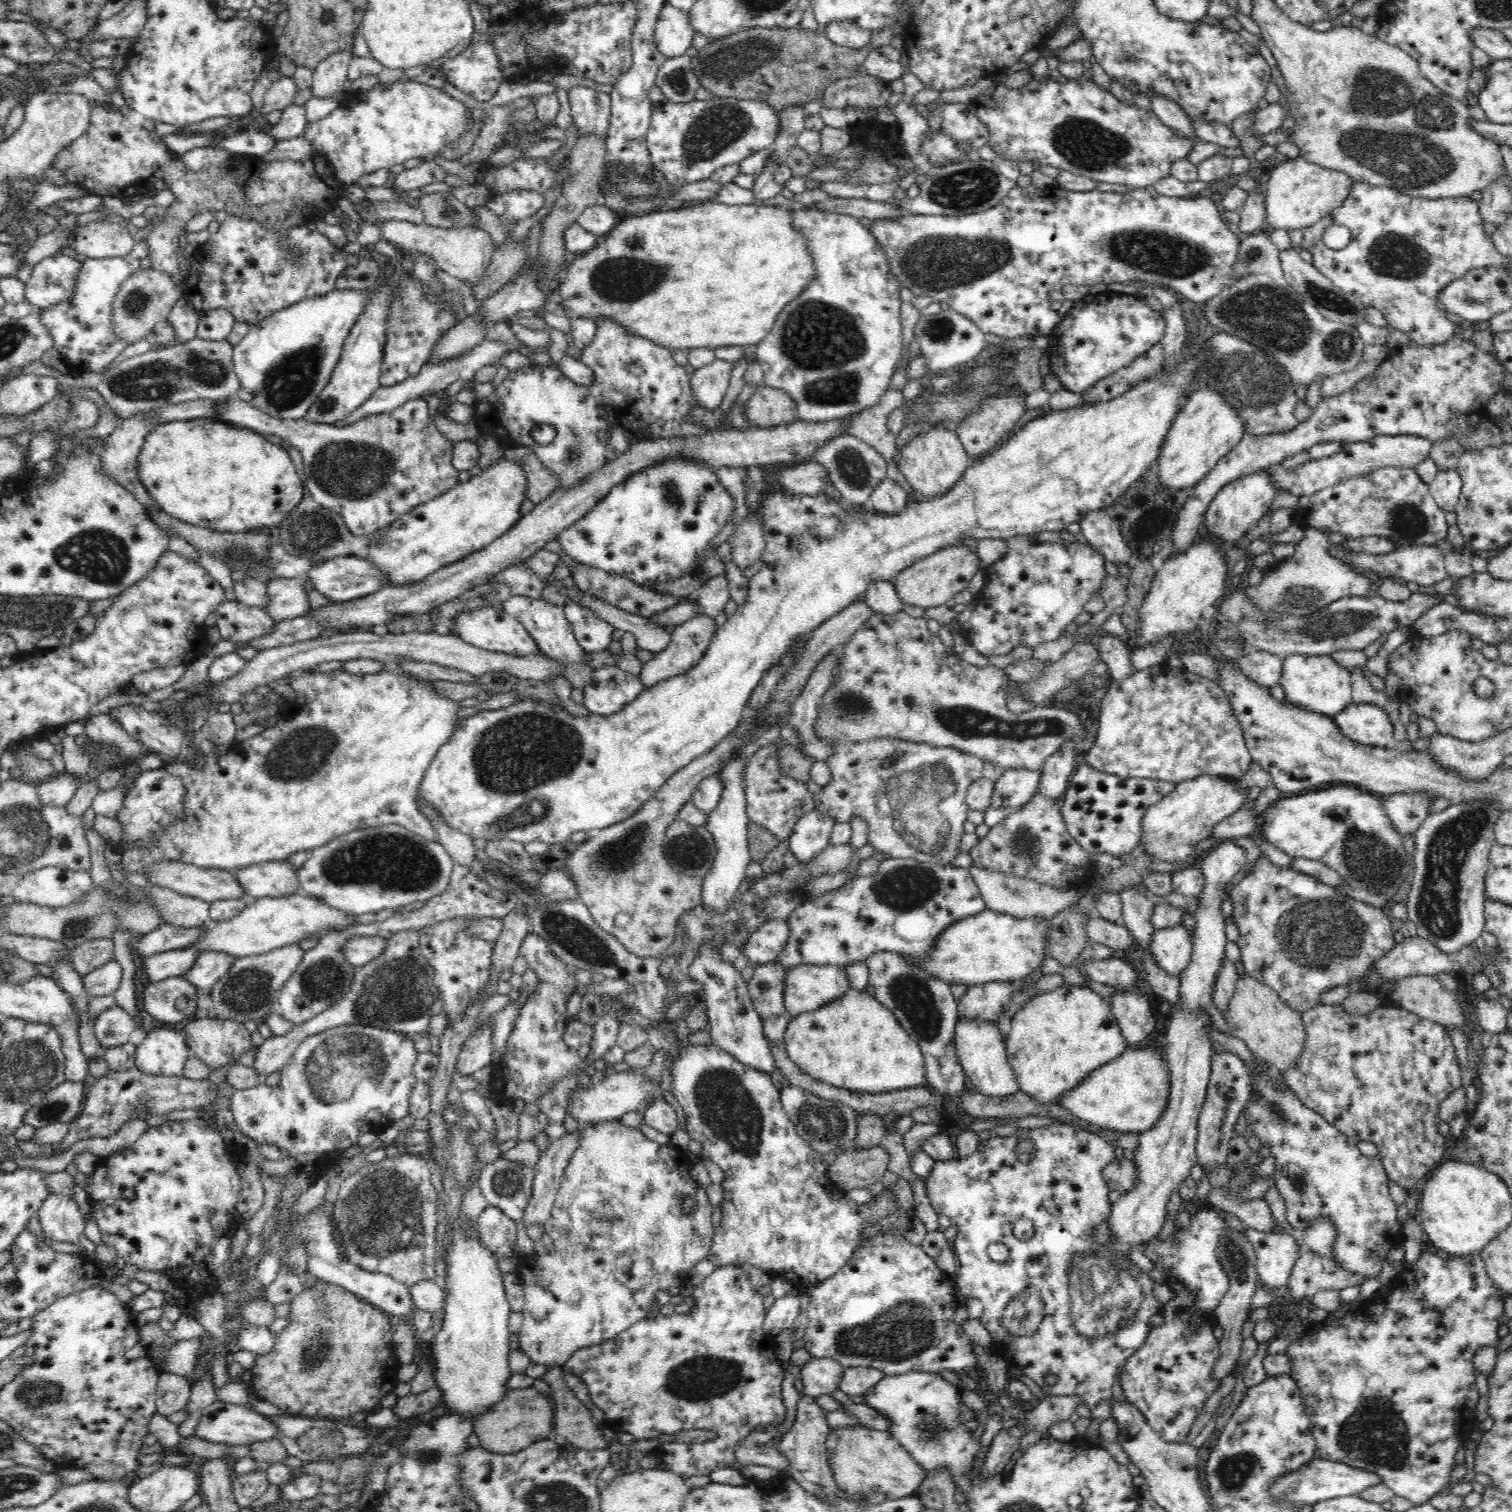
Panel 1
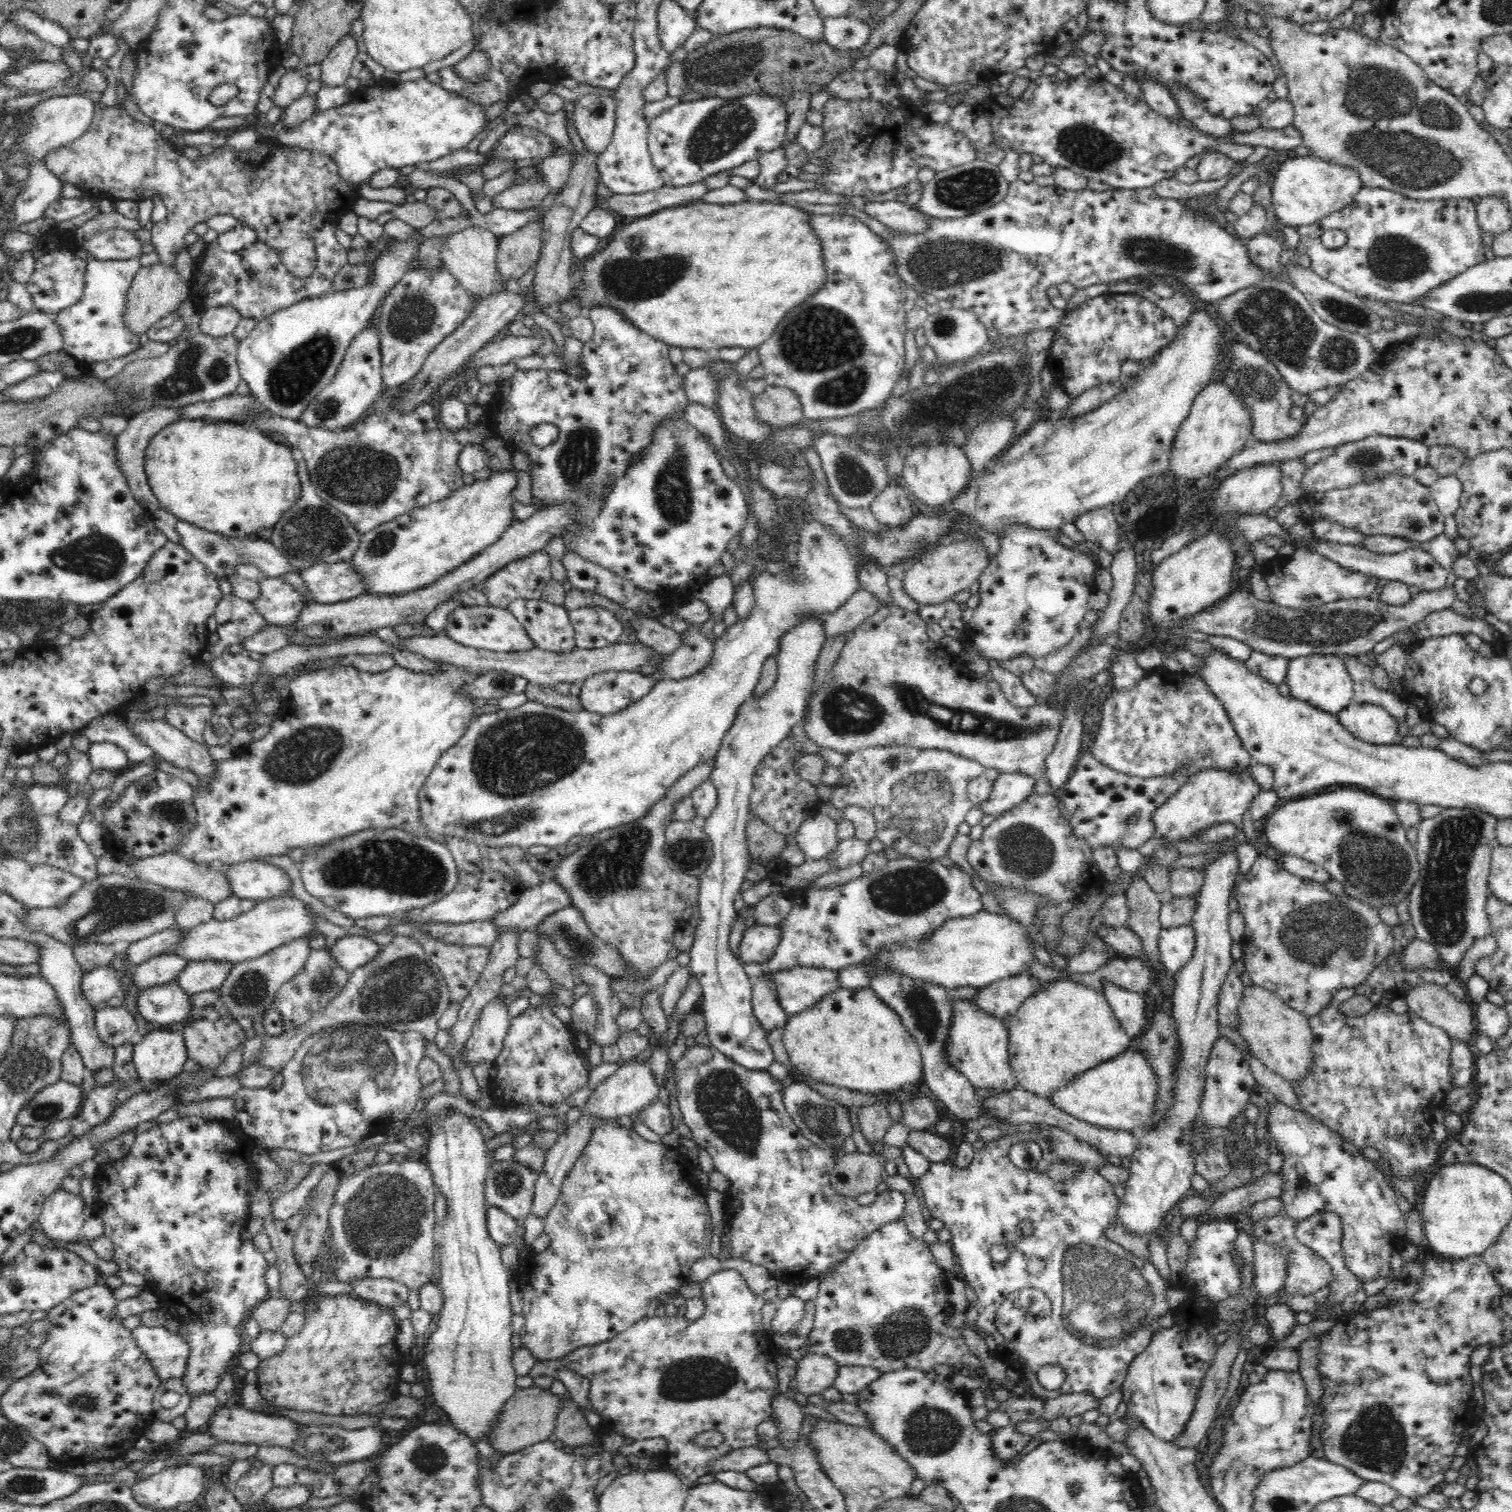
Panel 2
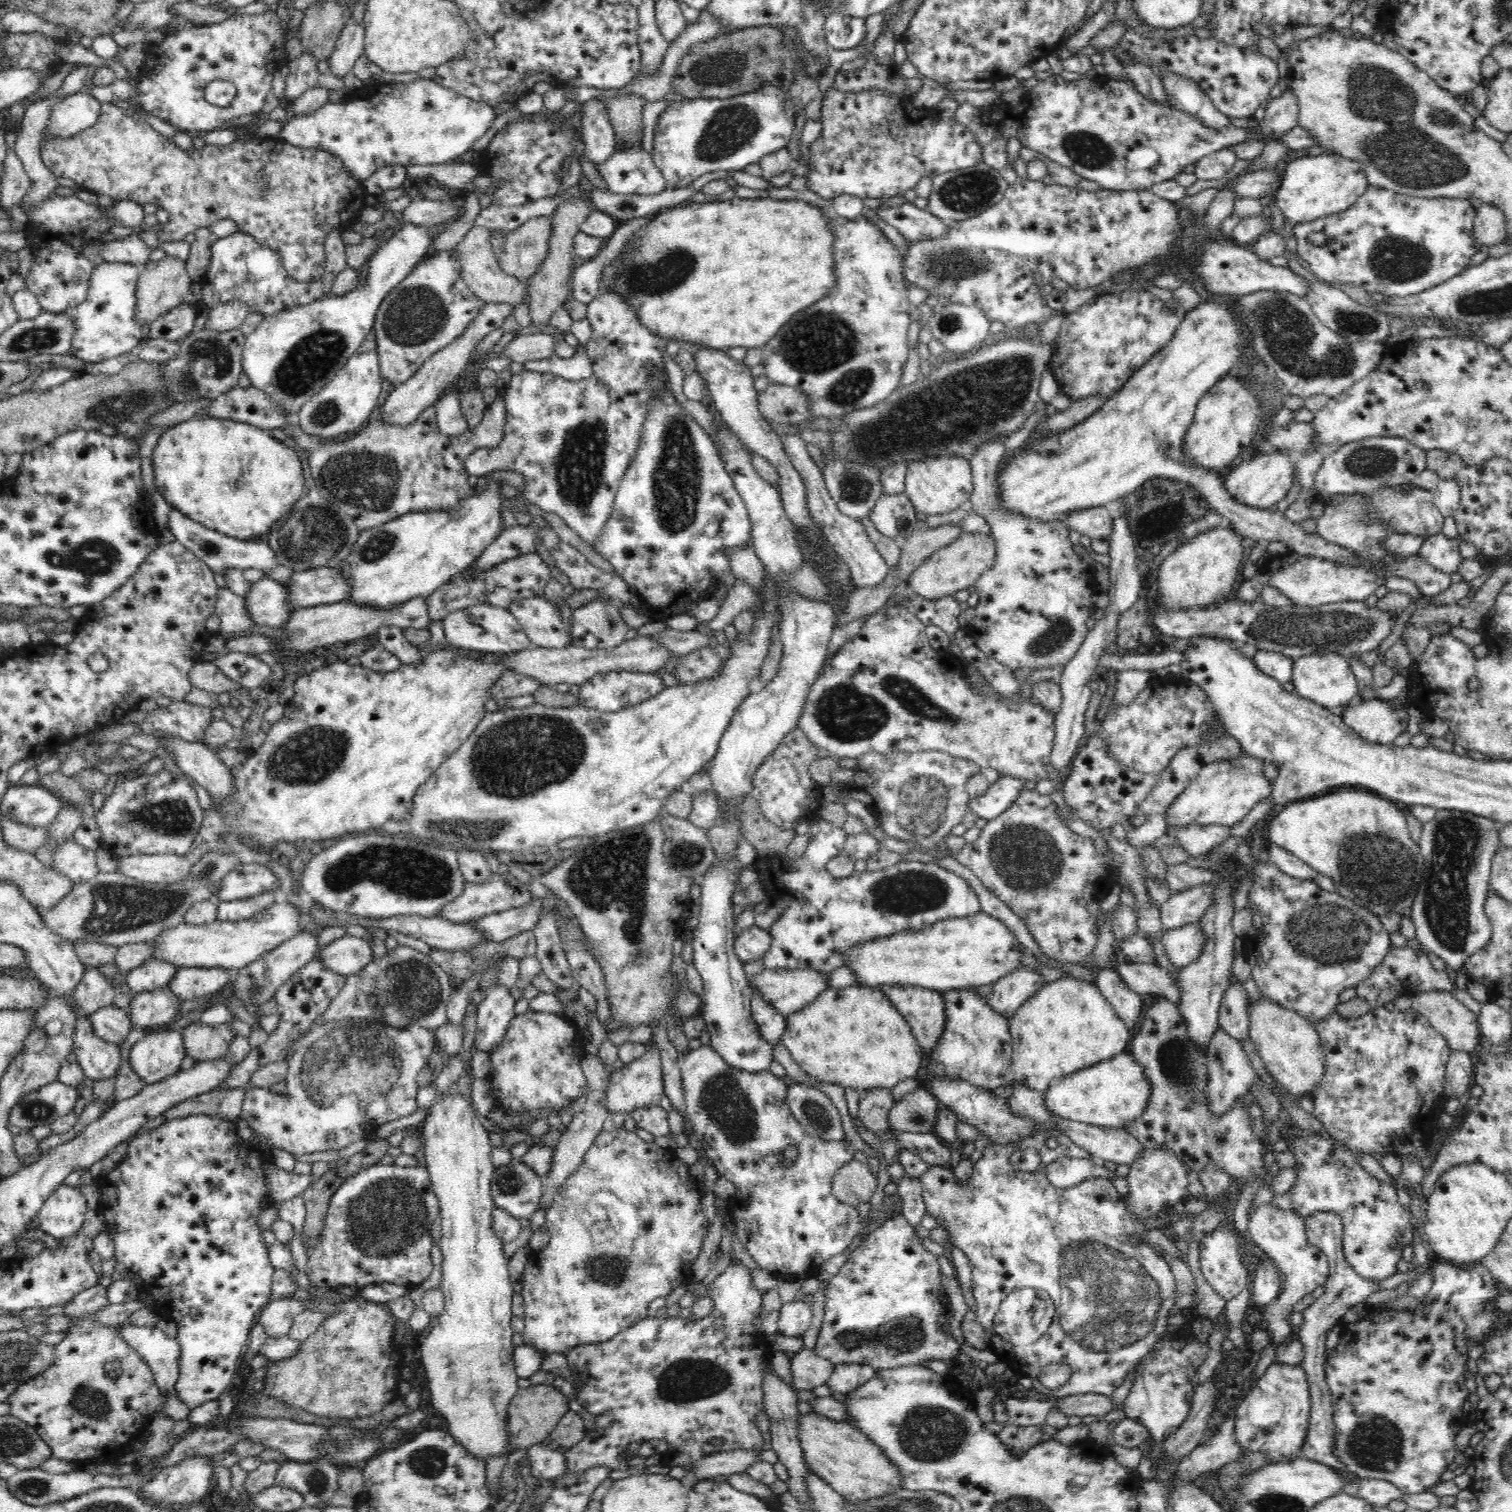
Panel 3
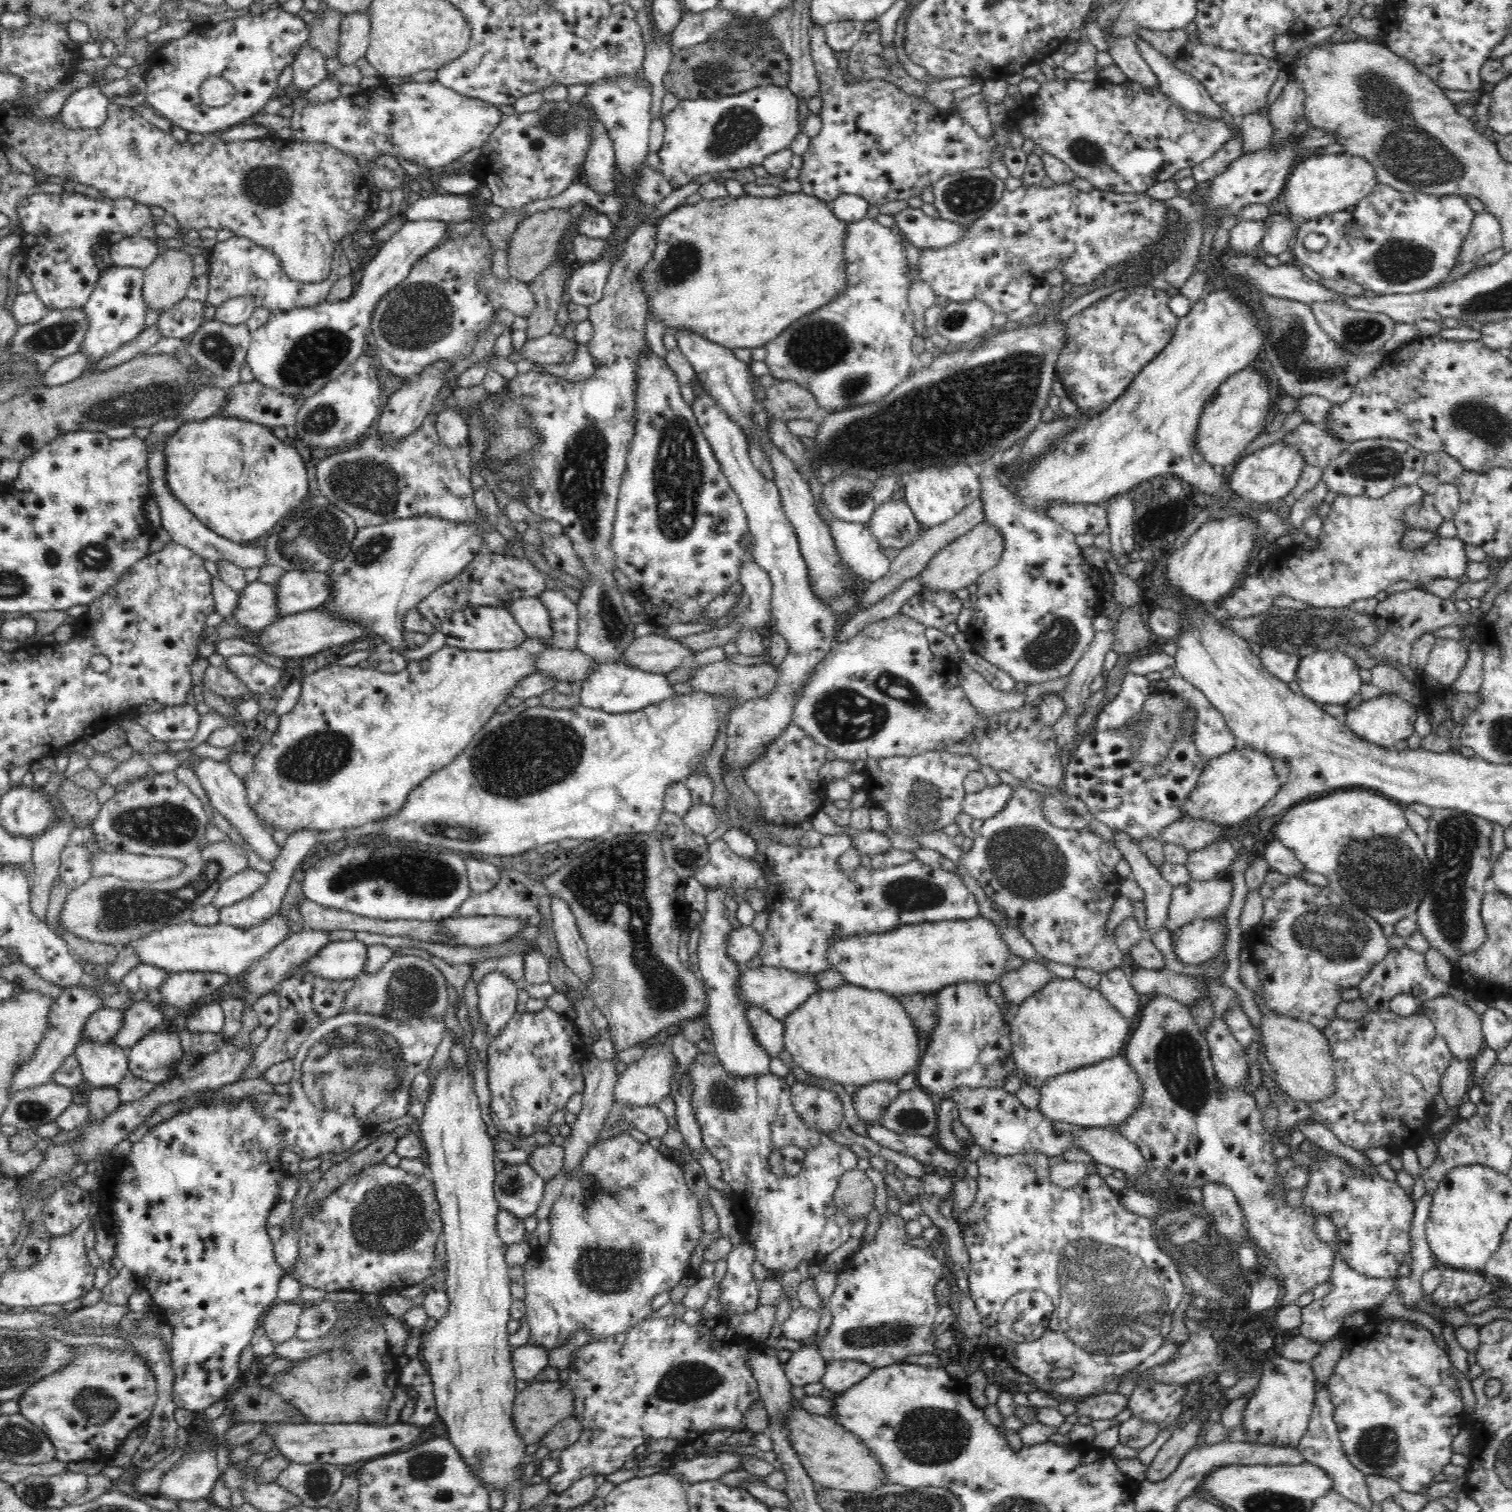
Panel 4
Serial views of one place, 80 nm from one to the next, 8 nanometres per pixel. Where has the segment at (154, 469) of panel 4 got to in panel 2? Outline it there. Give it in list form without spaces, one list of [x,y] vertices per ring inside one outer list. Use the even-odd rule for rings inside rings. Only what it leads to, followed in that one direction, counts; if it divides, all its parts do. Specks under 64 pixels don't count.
[[[178,519],[176,532],[183,545],[206,569],[210,570],[218,579],[228,580],[236,572],[236,566],[254,565],[260,568],[266,577],[282,577],[286,573],[299,573],[302,569],[292,567],[278,548],[268,539],[249,540],[247,538],[226,537],[219,533],[203,531],[198,526]]]

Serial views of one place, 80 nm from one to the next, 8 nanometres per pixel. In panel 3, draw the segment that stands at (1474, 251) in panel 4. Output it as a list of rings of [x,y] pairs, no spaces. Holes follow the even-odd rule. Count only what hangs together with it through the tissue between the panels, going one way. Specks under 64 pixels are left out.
[[[1482,204],[1474,219],[1473,239],[1478,249],[1481,246],[1496,246],[1507,240],[1506,219],[1497,206]]]

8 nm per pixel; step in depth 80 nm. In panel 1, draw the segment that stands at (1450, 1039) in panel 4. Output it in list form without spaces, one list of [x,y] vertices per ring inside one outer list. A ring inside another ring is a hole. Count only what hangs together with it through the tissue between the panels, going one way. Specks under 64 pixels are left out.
[[[1414,975],[1400,979],[1391,1000],[1400,1008],[1446,1029],[1466,1025],[1460,997],[1445,990],[1436,976]]]

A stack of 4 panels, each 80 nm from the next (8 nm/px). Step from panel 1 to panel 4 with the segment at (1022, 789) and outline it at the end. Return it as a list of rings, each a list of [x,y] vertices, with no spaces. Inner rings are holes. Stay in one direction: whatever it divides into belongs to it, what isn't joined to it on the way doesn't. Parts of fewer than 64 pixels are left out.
[[[1000,783],[996,786],[986,786],[980,792],[967,793],[962,810],[969,814],[976,823],[981,823],[997,812],[1000,812],[1006,802],[1012,798],[1012,792],[1016,788],[1007,783]]]

